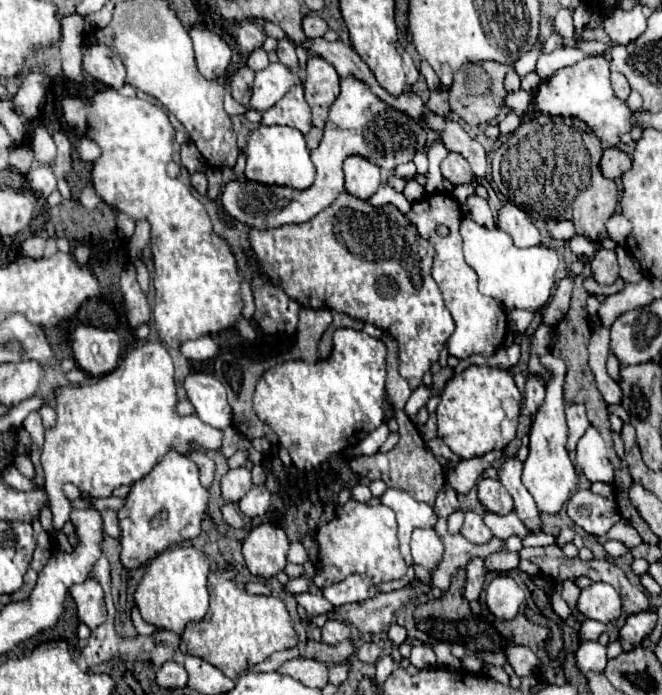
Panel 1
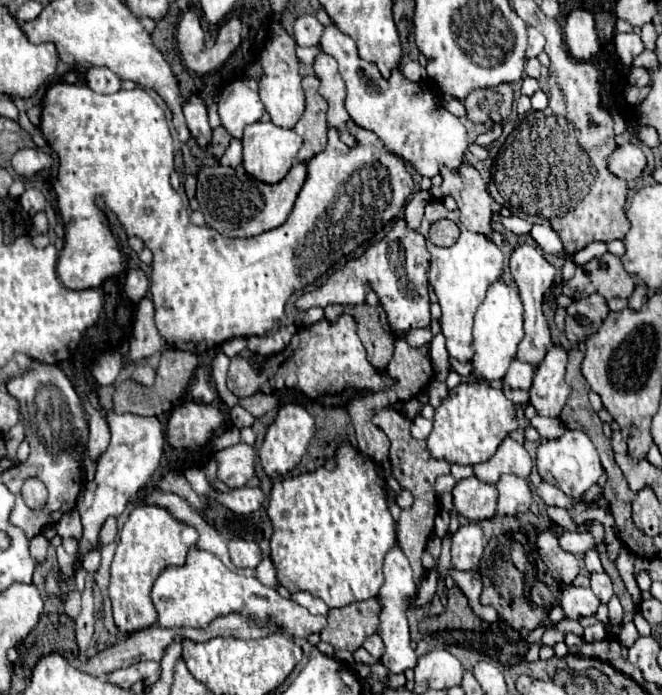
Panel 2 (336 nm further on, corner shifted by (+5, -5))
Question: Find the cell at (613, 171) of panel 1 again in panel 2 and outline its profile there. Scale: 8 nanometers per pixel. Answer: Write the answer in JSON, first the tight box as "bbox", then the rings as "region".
{"bbox":[608,143,646,181],"region":[[[632,143],[616,147],[616,151],[608,159],[608,169],[616,177],[626,179],[626,181],[636,179],[642,173],[644,165],[646,165],[646,157],[644,157],[642,149],[638,145],[632,145]]]}

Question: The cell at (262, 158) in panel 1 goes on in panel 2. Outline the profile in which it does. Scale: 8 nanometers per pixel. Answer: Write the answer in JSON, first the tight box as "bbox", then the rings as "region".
{"bbox":[244,123,302,183],"region":[[[252,123],[244,129],[244,169],[264,183],[278,183],[290,171],[296,161],[296,153],[302,147],[302,137],[292,129],[276,127],[274,123]]]}

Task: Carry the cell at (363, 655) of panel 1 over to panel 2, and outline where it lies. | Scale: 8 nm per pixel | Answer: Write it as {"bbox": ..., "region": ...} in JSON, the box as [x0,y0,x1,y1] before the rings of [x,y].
{"bbox":[362,633,384,659],"region":[[[374,633],[374,635],[370,635],[370,637],[366,637],[366,641],[364,641],[364,645],[362,645],[372,657],[376,657],[376,659],[380,659],[382,657],[382,653],[384,653],[384,643],[382,643],[382,639]]]}

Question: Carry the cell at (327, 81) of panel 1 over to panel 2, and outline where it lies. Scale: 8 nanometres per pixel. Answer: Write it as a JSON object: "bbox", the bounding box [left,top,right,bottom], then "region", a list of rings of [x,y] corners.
{"bbox":[294,75,326,161],"region":[[[308,75],[302,79],[302,87],[306,93],[306,111],[296,123],[294,131],[304,139],[304,145],[298,151],[298,161],[310,161],[326,147],[326,99],[318,93],[320,81],[316,75]]]}

